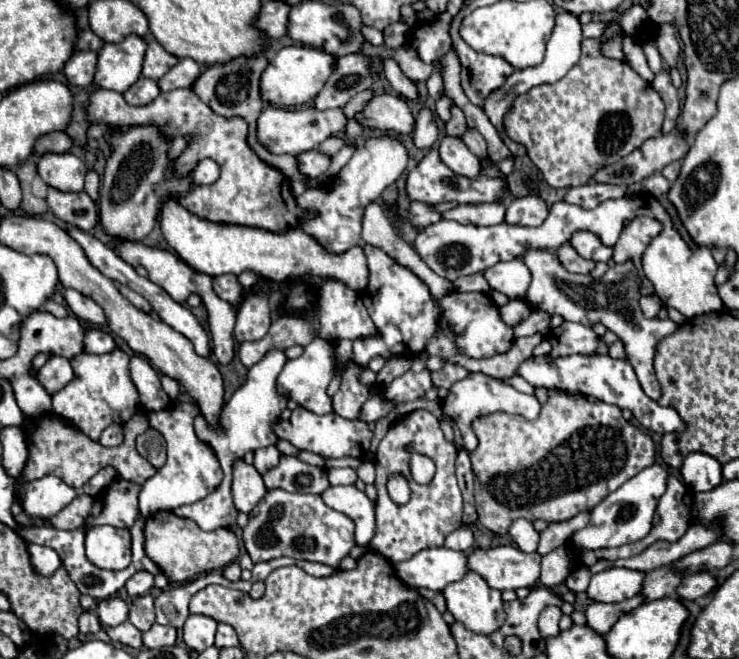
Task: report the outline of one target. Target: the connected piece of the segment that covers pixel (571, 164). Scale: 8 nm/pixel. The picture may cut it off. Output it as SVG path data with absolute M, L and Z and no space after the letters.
M585 39L581 59L563 79L557 83L537 85L515 99L513 109L505 117L505 129L513 141L527 147L529 159L539 167L545 181L553 189L563 189L569 185L589 183L599 169L617 163L633 149L641 147L645 139L655 137L661 131L663 113L665 105L659 93L645 79L641 79L625 61L603 57L599 53L599 39Z

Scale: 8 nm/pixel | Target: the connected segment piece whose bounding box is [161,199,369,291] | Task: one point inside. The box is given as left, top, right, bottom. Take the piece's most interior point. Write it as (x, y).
(215, 249)

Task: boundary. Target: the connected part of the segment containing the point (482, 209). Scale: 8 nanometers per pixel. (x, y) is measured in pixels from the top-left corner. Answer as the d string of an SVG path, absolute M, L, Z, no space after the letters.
M491 201L491 203L479 203L479 205L459 205L447 213L443 213L445 219L453 219L463 225L499 225L505 221L505 203L503 201Z

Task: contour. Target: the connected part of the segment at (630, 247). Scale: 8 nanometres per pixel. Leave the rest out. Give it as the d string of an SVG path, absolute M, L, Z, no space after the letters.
M637 217L623 229L619 241L615 243L613 261L623 263L623 261L631 259L639 267L641 253L661 233L661 229L663 229L663 225L659 221L655 221L653 217Z

